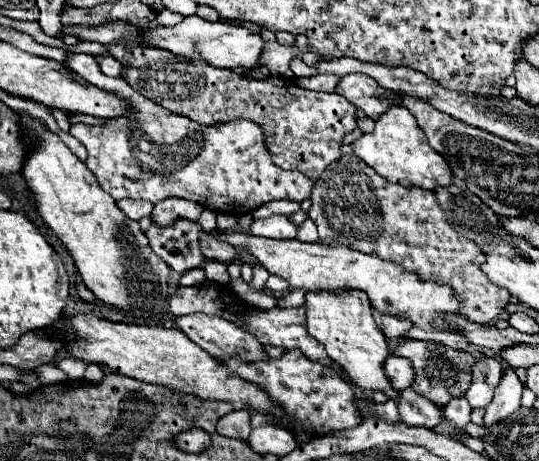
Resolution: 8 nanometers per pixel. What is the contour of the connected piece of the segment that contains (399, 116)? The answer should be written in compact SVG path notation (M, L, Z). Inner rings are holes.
M403 106L389 108L389 112L385 112L375 122L375 130L371 134L363 134L359 140L353 142L353 152L385 180L401 184L405 188L415 186L433 192L437 186L453 184L453 172L447 160L429 146L425 132L419 128L411 112Z

